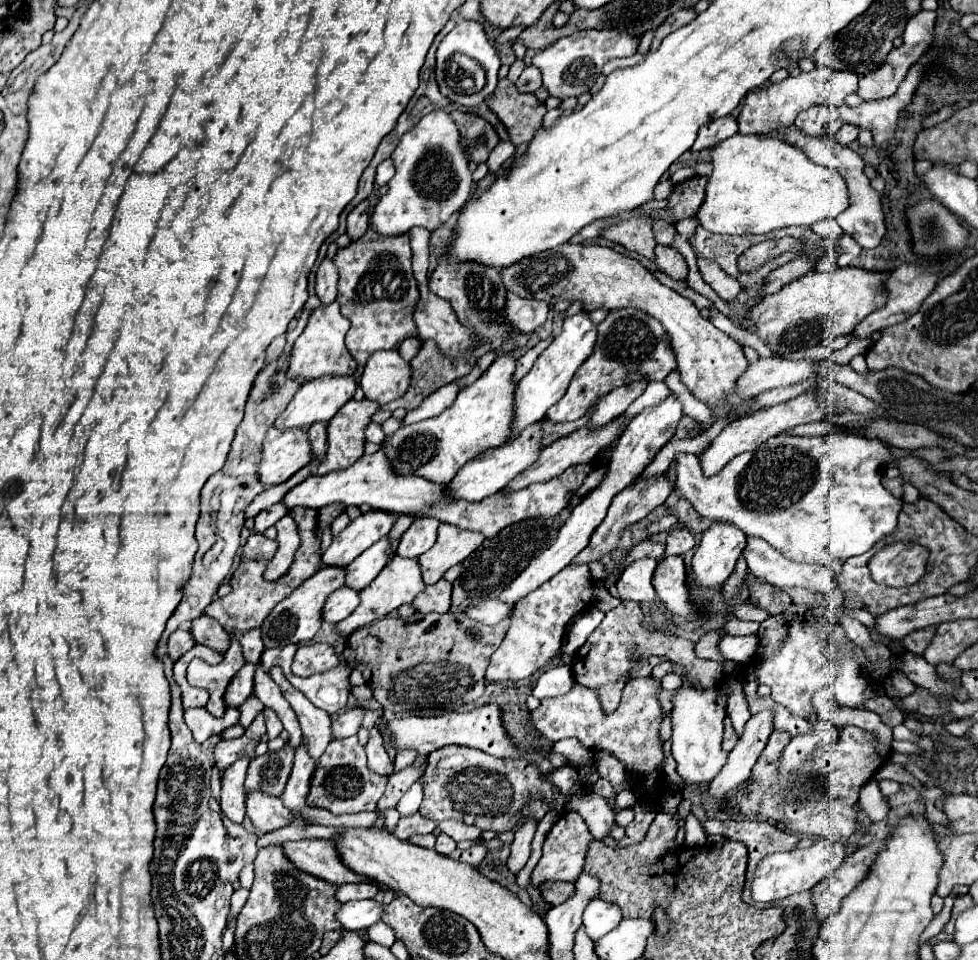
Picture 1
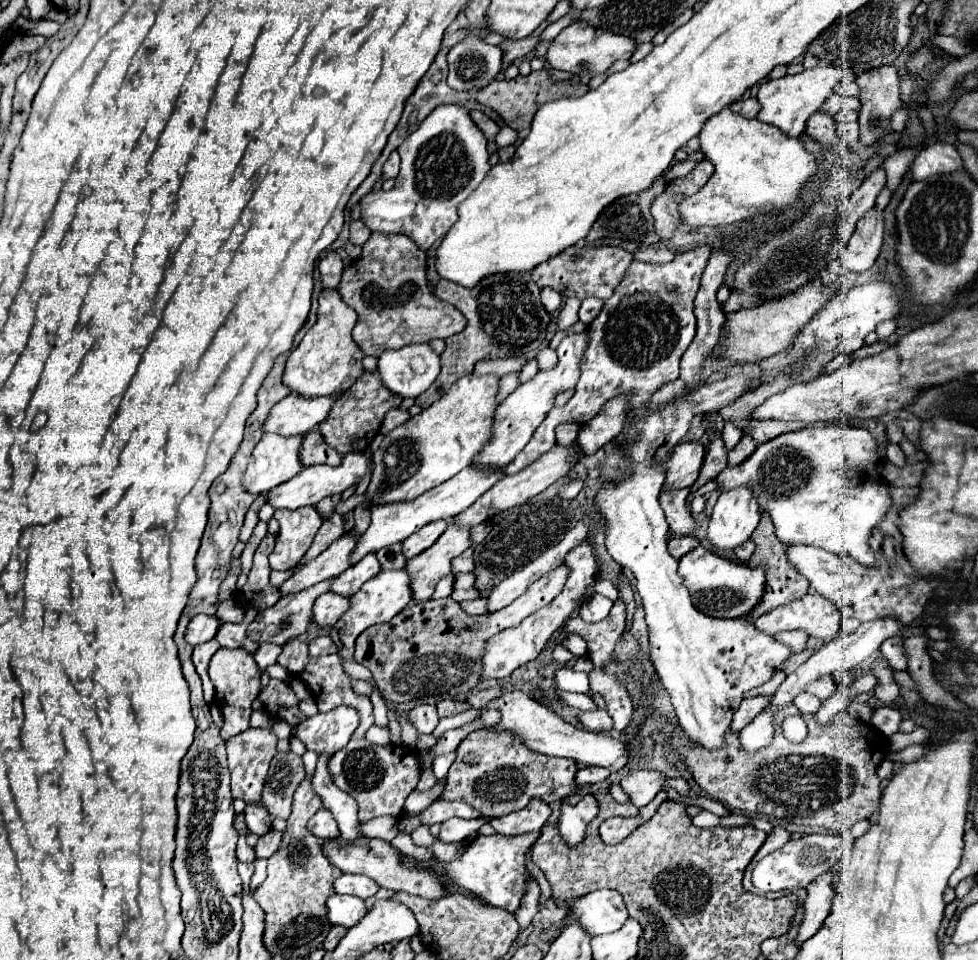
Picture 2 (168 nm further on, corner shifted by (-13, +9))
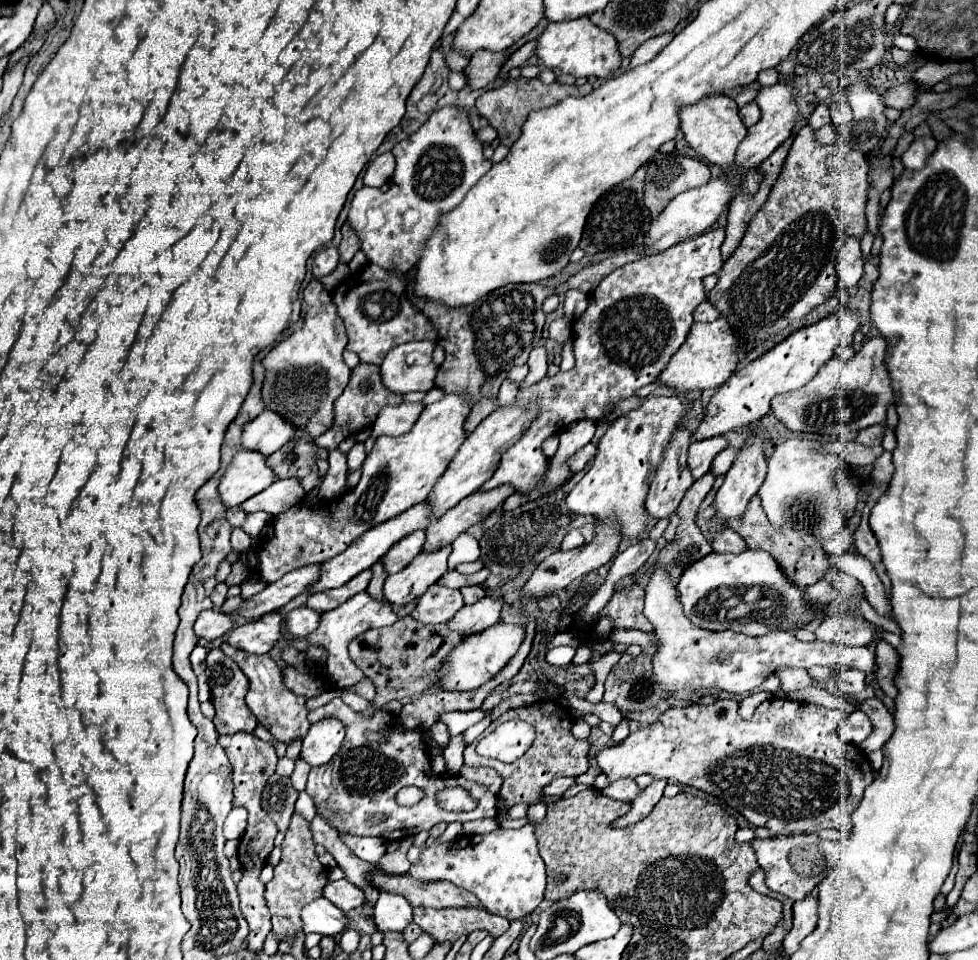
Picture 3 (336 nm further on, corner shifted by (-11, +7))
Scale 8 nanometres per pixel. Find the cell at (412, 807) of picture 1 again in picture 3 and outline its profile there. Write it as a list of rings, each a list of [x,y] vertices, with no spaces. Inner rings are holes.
[[[484,718],[484,720],[480,720],[478,724],[474,724],[474,726],[470,726],[466,732],[464,732],[464,738],[466,738],[466,744],[470,744],[472,740],[476,740],[488,726],[490,726],[492,722],[488,720],[488,718]]]

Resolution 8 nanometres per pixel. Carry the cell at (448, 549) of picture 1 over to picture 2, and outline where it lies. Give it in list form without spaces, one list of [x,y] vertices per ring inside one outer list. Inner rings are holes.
[[[450,520],[444,534],[426,552],[408,560],[406,568],[412,578],[414,600],[428,600],[436,584],[452,574],[452,560],[470,546],[470,528],[458,528],[458,524]]]

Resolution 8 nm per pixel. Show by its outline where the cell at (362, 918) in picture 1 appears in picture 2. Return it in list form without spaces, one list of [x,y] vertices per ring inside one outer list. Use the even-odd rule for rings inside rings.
[[[332,894],[326,902],[328,906],[328,920],[332,924],[342,924],[346,928],[358,924],[358,920],[368,912],[366,904],[358,900],[358,896],[340,896]]]

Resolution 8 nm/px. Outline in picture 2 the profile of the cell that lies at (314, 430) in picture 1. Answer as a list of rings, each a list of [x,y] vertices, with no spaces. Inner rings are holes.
[[[314,430],[310,434],[306,434],[304,442],[302,442],[302,450],[300,450],[300,460],[304,466],[312,466],[312,464],[328,464],[328,466],[338,466],[340,464],[340,454],[330,450],[326,440],[322,440],[320,432]]]

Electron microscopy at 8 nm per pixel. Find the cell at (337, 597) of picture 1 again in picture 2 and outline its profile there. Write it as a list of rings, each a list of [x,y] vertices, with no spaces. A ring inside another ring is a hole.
[[[326,592],[314,602],[314,622],[320,626],[334,626],[348,606],[350,606],[350,598],[342,598],[332,592]]]

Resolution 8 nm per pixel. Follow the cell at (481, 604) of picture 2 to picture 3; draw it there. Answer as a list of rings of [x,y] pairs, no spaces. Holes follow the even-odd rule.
[[[434,584],[418,598],[410,616],[424,624],[440,624],[450,620],[460,608],[462,608],[460,590]]]

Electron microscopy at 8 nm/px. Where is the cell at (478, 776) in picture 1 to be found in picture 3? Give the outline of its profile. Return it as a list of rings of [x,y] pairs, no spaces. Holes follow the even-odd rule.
[[[540,700],[534,702],[530,706],[520,706],[516,710],[508,710],[506,712],[508,720],[524,720],[528,724],[536,726],[536,740],[530,746],[530,750],[526,752],[526,756],[522,756],[520,760],[512,762],[512,764],[504,764],[492,758],[482,758],[476,754],[476,742],[468,744],[464,750],[464,764],[468,766],[490,766],[496,768],[496,772],[504,778],[502,790],[500,790],[500,798],[506,800],[508,808],[512,808],[514,804],[526,802],[526,804],[536,804],[538,798],[542,796],[542,788],[546,784],[550,784],[552,780],[560,778],[560,776],[580,776],[588,770],[588,750],[590,750],[590,740],[578,740],[572,736],[570,728],[574,722],[574,716],[570,714],[570,710],[554,700]]]

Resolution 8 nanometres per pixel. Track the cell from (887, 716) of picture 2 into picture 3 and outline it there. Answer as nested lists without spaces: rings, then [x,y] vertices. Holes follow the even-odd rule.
[[[854,710],[852,714],[848,714],[838,726],[840,738],[854,746],[858,746],[862,740],[866,740],[870,736],[870,732],[872,732],[872,722],[860,710]]]

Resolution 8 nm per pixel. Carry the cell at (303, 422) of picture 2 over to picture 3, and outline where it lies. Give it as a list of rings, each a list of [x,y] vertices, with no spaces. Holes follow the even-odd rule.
[[[264,410],[258,414],[258,418],[250,420],[242,430],[242,448],[246,450],[260,450],[260,454],[268,456],[284,446],[298,430],[284,422],[276,412]]]

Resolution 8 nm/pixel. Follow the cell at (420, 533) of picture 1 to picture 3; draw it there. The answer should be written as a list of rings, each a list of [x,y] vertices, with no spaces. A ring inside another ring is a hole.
[[[414,530],[412,534],[408,534],[400,542],[396,542],[390,548],[390,552],[382,556],[382,564],[384,564],[386,574],[396,574],[402,568],[406,568],[412,562],[412,558],[422,550],[424,538],[426,538],[424,530]]]

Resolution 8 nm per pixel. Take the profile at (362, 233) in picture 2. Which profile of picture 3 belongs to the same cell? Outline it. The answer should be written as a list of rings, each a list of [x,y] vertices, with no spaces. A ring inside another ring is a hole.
[[[344,224],[340,232],[342,232],[342,242],[338,246],[338,250],[340,250],[340,262],[348,264],[352,260],[352,256],[360,250],[360,240],[358,240],[358,236],[354,234],[354,230],[348,224]]]

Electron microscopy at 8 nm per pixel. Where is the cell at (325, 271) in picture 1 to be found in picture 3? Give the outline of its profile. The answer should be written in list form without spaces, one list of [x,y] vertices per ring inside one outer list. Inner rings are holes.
[[[330,246],[330,248],[324,248],[316,254],[314,258],[314,264],[312,264],[312,274],[316,278],[322,278],[326,274],[330,274],[336,266],[338,266],[338,260],[340,260],[340,254],[338,254],[338,248]]]

